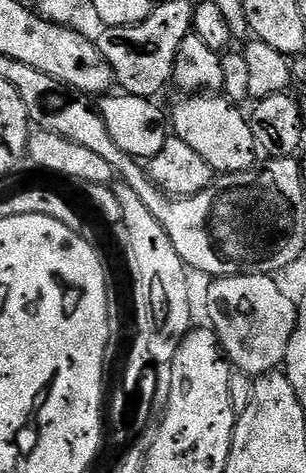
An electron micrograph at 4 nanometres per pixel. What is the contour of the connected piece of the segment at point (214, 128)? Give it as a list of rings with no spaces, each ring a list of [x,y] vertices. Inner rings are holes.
[[[186,95],[181,99],[183,101],[176,102],[174,110],[168,113],[168,125],[173,136],[180,138],[184,143],[188,143],[188,147],[192,147],[192,151],[196,151],[196,155],[200,155],[200,159],[204,159],[204,163],[208,163],[215,174],[239,173],[245,169],[255,168],[254,136],[248,124],[247,114],[241,113],[238,110],[241,108],[237,104],[227,101],[222,95]]]

